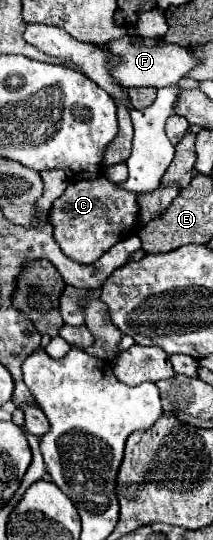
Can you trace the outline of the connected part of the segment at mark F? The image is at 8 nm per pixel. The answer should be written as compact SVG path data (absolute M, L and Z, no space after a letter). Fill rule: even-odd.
M125 35L123 39L111 41L105 45L111 53L121 57L121 63L113 69L113 79L121 83L123 87L171 87L177 85L181 79L187 77L187 73L197 67L197 59L189 55L189 51L181 45L169 45L159 39L147 39L147 37L129 37ZM149 83L159 83L159 85L149 85Z

